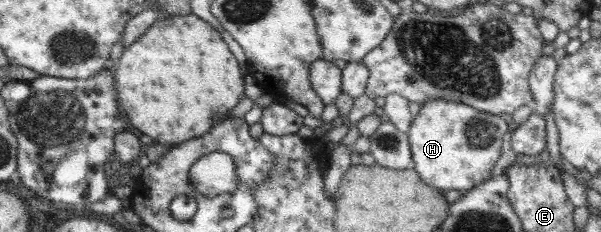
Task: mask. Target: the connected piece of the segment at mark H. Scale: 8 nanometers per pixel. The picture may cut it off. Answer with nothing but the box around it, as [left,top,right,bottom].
[407,98,508,192]

